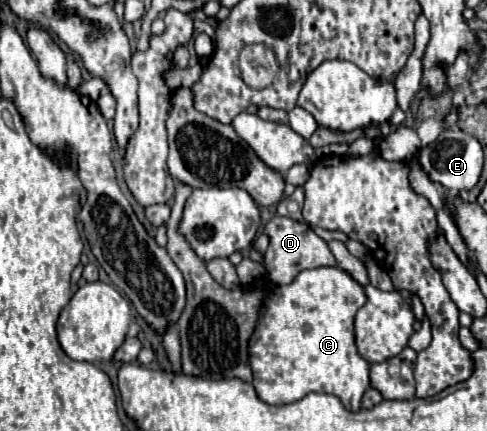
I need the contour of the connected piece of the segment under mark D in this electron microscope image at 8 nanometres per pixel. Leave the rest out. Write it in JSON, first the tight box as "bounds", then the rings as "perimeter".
{"bounds":[264,215,336,285],"perimeter":[[[276,215],[264,225],[264,233],[270,239],[270,245],[268,245],[266,255],[264,255],[264,267],[266,267],[268,277],[276,285],[292,283],[292,279],[294,279],[294,275],[298,275],[298,271],[336,265],[336,259],[334,259],[332,251],[328,249],[328,243],[324,239],[320,239],[306,223],[298,223],[290,217]]]}

